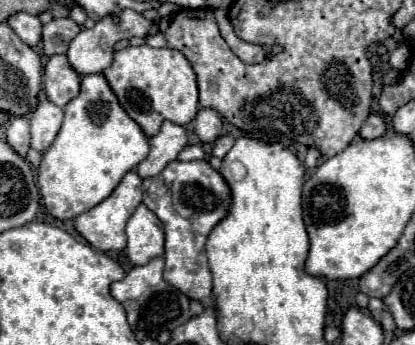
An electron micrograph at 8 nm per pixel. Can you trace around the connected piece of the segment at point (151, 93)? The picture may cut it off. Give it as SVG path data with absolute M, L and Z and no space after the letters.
M148 44L128 46L114 52L114 62L102 72L126 114L150 138L164 120L188 124L198 114L198 84L190 62L172 48L152 48Z

